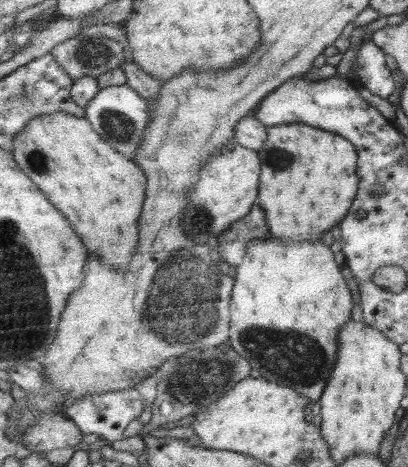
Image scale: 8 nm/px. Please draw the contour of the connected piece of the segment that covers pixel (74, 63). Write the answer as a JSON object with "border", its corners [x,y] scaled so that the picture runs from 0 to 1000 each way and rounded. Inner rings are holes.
{"border":[[[189,75],[142,94],[125,113],[184,171],[211,163],[238,169],[306,128],[301,101],[301,92],[267,79]]]}

